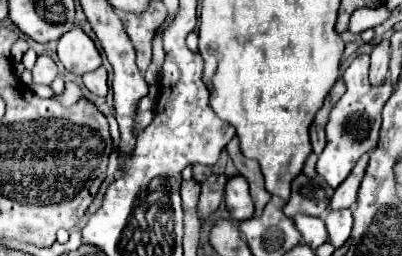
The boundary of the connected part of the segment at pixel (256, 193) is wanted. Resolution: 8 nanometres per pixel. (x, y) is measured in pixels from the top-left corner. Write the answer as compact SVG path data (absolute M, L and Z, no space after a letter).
M234 140L234 142L228 142L228 154L230 154L232 162L236 164L238 172L248 180L248 184L250 184L250 194L252 194L254 204L256 204L256 216L260 216L262 210L264 210L264 206L266 206L268 200L270 200L270 194L268 194L266 188L264 188L264 176L262 176L262 172L260 172L258 162L256 162L256 160L246 160L246 158L242 156L242 152L240 152L240 142L236 142L236 140Z

